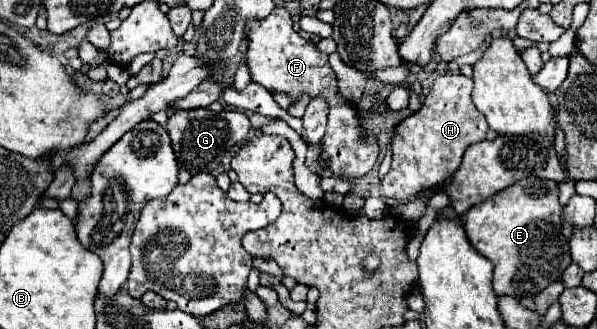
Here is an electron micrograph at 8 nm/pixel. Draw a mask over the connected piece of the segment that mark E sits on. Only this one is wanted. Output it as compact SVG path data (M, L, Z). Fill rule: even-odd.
M526 177L496 193L464 215L464 227L478 253L494 263L496 295L536 297L550 283L558 281L572 263L568 241L562 241L562 205L558 203L558 183Z

